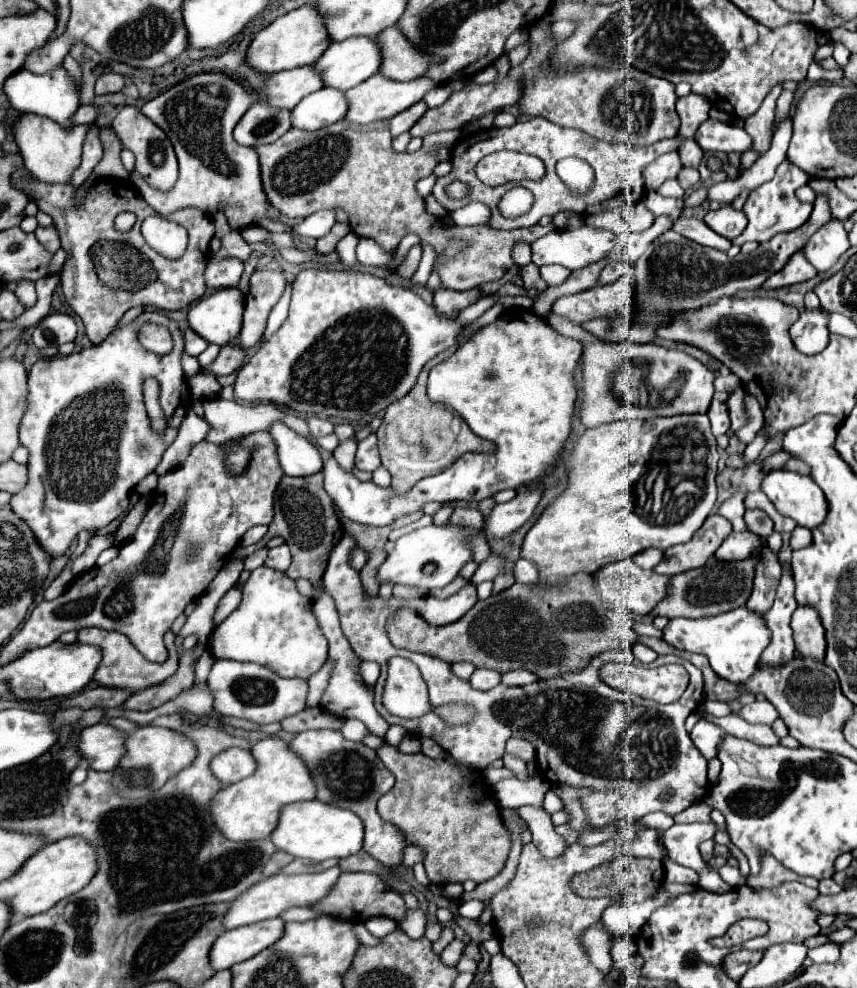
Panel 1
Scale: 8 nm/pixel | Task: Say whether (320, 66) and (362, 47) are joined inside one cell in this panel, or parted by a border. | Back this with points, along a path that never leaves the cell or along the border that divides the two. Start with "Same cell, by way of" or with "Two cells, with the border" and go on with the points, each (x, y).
Same cell, by way of (341, 56)

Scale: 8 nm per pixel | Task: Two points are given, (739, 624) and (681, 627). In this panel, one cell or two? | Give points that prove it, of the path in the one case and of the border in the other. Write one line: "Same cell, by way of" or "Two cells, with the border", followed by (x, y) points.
Same cell, by way of (736, 633), (722, 635)

